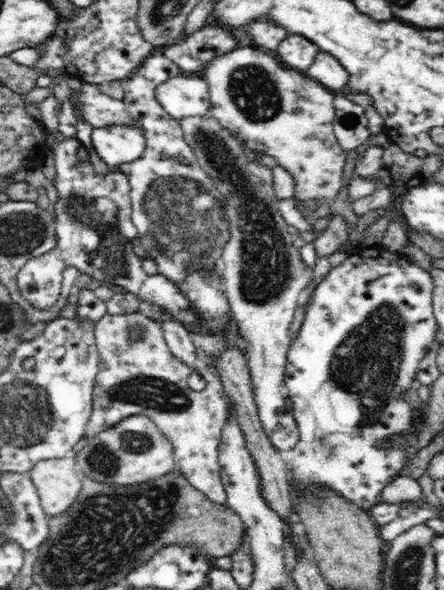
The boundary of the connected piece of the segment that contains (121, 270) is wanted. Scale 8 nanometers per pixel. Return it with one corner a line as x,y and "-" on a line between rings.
60,137
50,149
54,159
52,186
58,193
58,202
52,205
50,212
55,218
59,245
24,264
17,277
20,294
39,309
54,307
61,293
64,269
75,267
90,275
96,284
120,285
138,295
141,301
156,303
176,321
191,322
196,316
188,310
190,304
172,280
160,273
148,275
142,268
142,258
134,250
137,228
131,220
133,204
128,178
115,170
108,176
99,175
89,158
91,148
75,137

